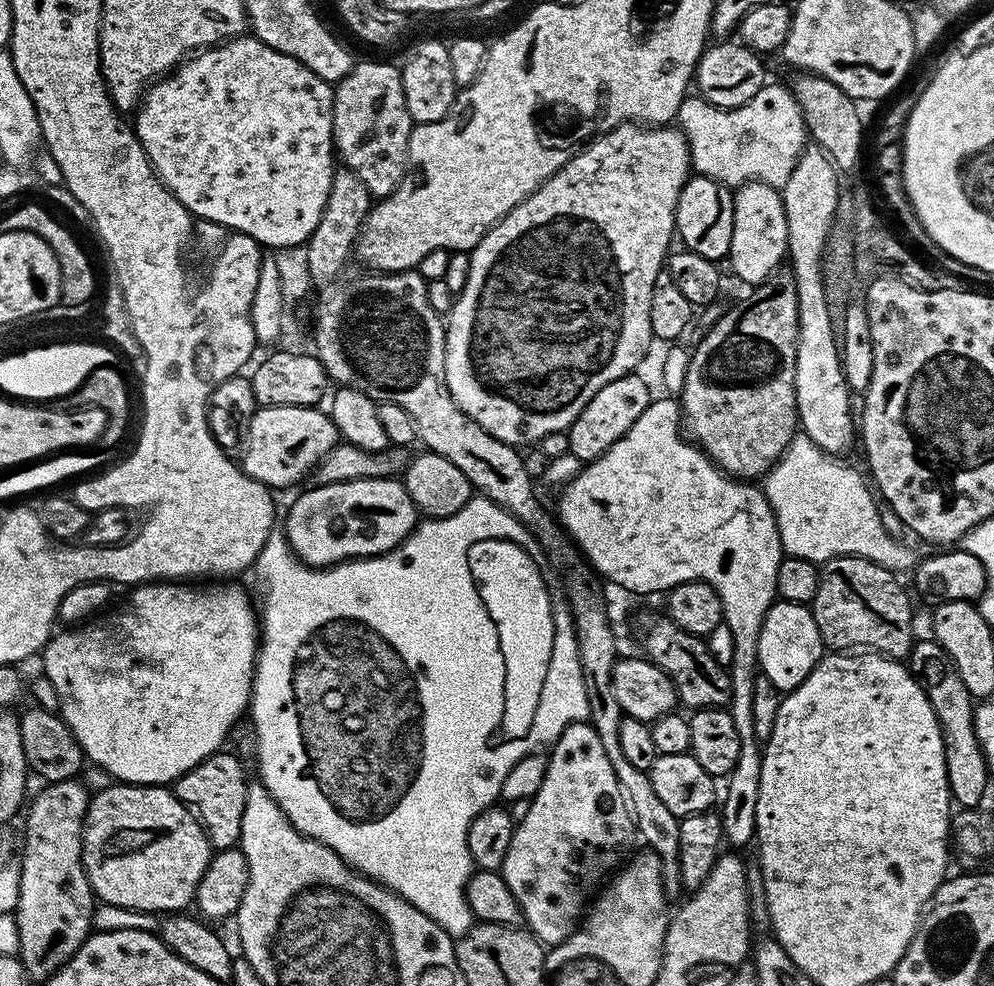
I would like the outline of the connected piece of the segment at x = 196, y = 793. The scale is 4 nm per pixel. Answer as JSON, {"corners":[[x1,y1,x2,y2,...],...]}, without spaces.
{"corners":[[221,750,178,777,174,782,174,791,204,827,213,849,219,850,237,847,240,843,242,810,246,810,249,783,250,777,244,773,243,764,228,750]]}

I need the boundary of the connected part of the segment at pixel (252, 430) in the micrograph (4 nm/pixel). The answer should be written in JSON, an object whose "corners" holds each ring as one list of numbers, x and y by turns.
{"corners":[[274,405,272,407,257,407,252,419,247,421,248,441,244,444,243,472,250,478,262,482,273,490,288,488,291,484,303,481,312,467,338,443,336,424,327,411,319,412,319,407,306,407,300,405]]}

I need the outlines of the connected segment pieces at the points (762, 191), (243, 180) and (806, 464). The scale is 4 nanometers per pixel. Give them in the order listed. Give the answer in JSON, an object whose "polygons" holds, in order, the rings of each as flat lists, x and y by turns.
{"polygons":[[[749,180,735,189,734,226,732,241,727,259,732,260,736,276,748,286,759,286,773,275,785,263,788,251,788,231,786,230,786,210,784,197,777,189,762,183,760,180]],[[241,34,211,48,205,48,199,54,185,59,167,78,161,78,145,91,135,113,134,131,148,162,156,171,161,182,172,191,174,198,186,206,193,217,218,223,225,230,249,236,268,250,284,247,307,245,314,234,318,222,322,218,322,210,326,206,326,198,330,194,330,182,334,171,334,145,332,142,332,94,334,88,329,81,318,78,314,70,302,66,294,58,266,46,254,34]],[[798,432,792,436,784,454,765,473,762,491,775,516,783,553,815,564,826,563,838,556,853,555,878,563,895,574,911,571,919,561,919,554,890,536,882,522,873,489,869,483,867,486,863,476,854,467,840,460,843,459,824,452,808,435]]]}

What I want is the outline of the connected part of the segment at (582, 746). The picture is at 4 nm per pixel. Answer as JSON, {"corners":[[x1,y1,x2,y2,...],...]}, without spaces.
{"corners":[[587,722,566,726,566,730,562,730,560,737,551,745,546,778,542,778,542,787,539,788,538,794,532,796,530,810,527,811,526,818,523,818,521,822,515,825,510,838,510,850,506,850,504,864,498,869,500,875,504,877,506,886,510,886,514,898,520,903,523,923,541,944,545,946,560,944,571,932,576,931,582,917,585,915,586,909,589,907,590,901,593,899,594,893,605,883,609,873,629,855,628,847,632,844,632,836,634,840,632,815,626,810,626,802,622,798,622,790,618,786,618,778,614,778,614,766,610,766,610,758,606,758,606,749,602,747,598,734,592,729,592,725]]}

